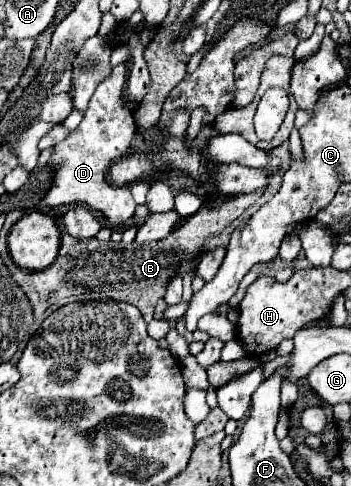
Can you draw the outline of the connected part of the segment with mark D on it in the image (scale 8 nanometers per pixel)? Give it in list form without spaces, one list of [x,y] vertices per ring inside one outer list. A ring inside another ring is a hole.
[[[125,64],[115,66],[113,72],[97,86],[81,124],[73,132],[69,132],[63,142],[59,142],[53,148],[53,156],[49,162],[53,170],[53,182],[45,194],[45,204],[49,208],[63,204],[85,204],[93,210],[99,210],[109,220],[111,226],[121,226],[133,216],[135,202],[129,192],[129,186],[115,188],[107,180],[107,170],[111,162],[129,154],[131,142],[135,138],[133,114],[125,106],[125,92],[123,92],[125,76],[127,76],[127,66]]]

